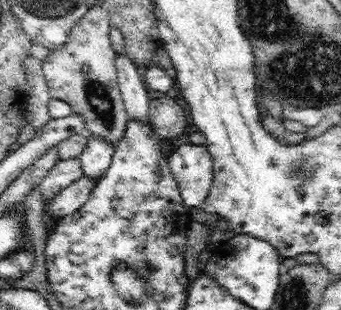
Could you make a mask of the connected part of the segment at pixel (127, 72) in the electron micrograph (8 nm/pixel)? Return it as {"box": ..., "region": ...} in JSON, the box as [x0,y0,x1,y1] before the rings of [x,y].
{"box":[115,54,151,124],"region":[[[116,54],[115,65],[117,81],[127,116],[149,124],[148,110],[151,100],[143,80],[143,68],[140,68],[126,54]]]}

